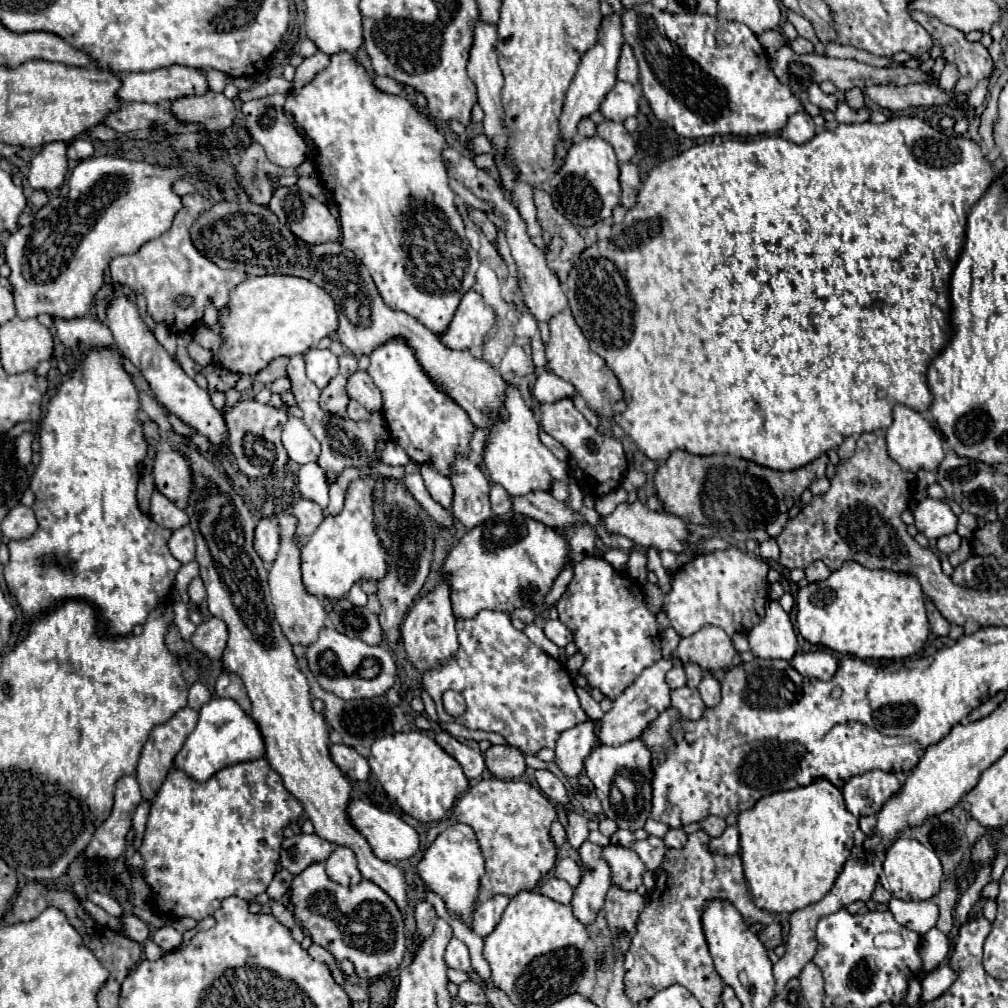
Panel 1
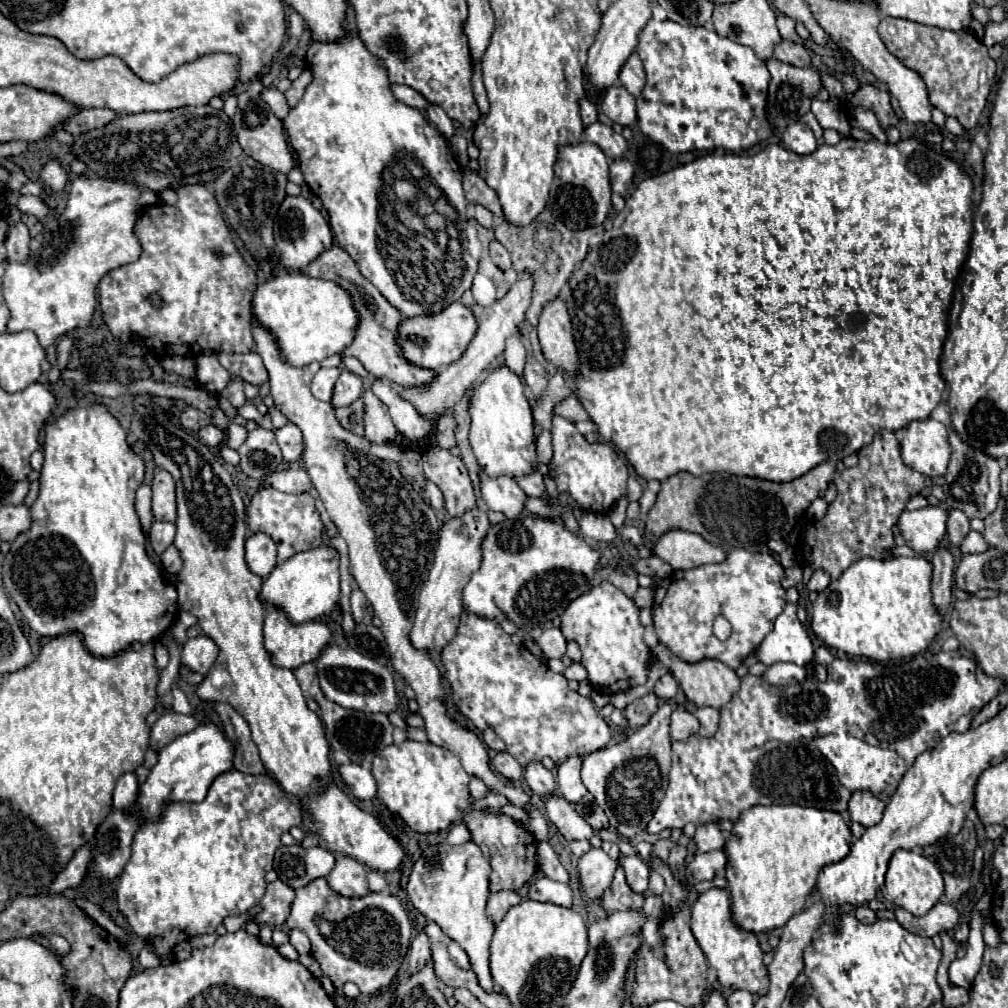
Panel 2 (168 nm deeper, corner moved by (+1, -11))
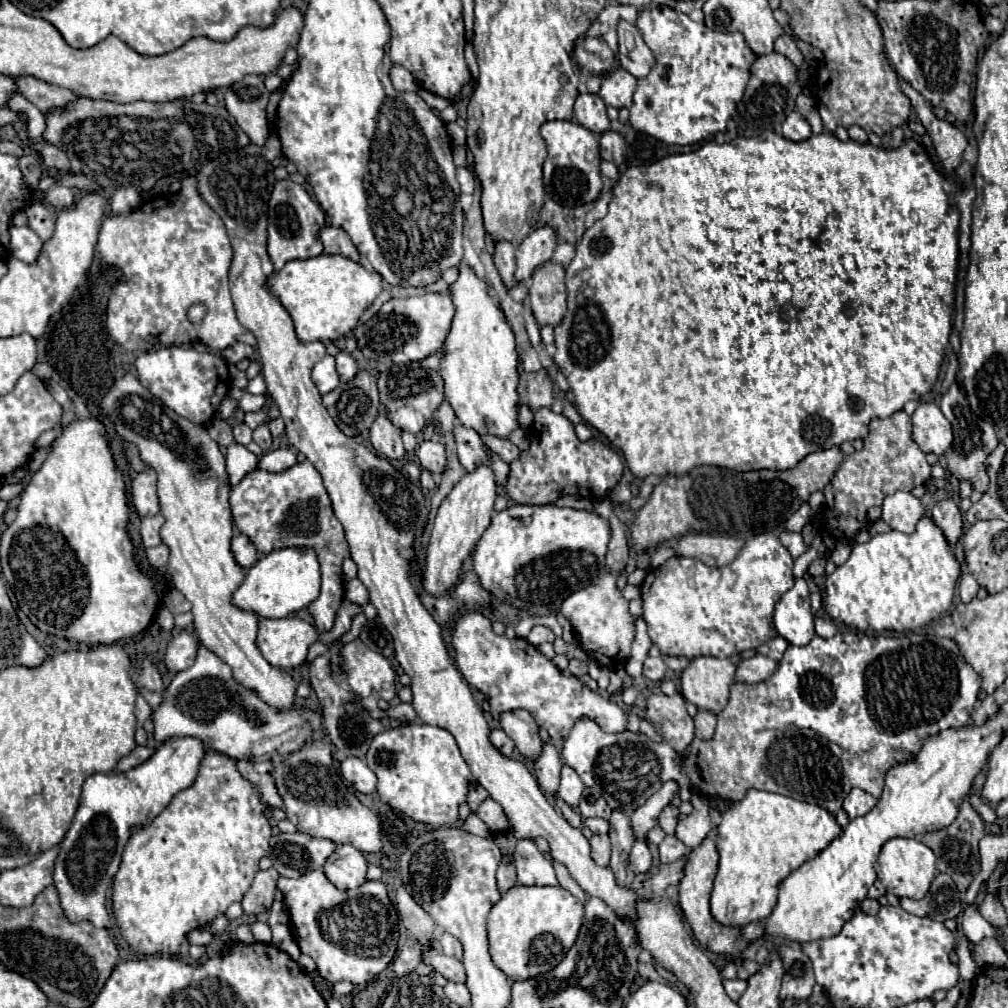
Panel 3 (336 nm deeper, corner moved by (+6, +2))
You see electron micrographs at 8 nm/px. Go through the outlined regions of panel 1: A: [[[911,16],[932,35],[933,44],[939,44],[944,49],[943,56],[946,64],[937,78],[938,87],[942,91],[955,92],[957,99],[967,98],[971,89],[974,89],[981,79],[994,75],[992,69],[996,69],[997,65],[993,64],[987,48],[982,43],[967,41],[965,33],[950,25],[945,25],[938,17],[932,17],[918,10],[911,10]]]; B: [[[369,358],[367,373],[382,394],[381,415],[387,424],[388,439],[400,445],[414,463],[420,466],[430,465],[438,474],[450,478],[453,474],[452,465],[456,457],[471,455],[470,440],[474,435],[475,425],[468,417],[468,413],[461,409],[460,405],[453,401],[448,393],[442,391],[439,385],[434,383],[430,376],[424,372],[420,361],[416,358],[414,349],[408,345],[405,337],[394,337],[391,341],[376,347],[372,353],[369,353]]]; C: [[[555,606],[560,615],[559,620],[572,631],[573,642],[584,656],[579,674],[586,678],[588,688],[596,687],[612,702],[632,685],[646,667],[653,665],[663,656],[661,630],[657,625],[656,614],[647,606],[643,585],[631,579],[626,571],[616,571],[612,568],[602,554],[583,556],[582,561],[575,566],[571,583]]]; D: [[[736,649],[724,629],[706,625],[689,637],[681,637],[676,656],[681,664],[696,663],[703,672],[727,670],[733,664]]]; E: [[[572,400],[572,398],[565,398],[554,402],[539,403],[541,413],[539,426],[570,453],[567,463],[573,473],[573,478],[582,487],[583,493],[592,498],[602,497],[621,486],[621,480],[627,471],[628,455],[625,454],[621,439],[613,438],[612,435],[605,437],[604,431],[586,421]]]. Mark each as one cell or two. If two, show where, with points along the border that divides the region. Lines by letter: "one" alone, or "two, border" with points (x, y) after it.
A: two, border (946, 63), (950, 61), (959, 73), (959, 79), (953, 90)
B: one
C: one
D: one
E: one

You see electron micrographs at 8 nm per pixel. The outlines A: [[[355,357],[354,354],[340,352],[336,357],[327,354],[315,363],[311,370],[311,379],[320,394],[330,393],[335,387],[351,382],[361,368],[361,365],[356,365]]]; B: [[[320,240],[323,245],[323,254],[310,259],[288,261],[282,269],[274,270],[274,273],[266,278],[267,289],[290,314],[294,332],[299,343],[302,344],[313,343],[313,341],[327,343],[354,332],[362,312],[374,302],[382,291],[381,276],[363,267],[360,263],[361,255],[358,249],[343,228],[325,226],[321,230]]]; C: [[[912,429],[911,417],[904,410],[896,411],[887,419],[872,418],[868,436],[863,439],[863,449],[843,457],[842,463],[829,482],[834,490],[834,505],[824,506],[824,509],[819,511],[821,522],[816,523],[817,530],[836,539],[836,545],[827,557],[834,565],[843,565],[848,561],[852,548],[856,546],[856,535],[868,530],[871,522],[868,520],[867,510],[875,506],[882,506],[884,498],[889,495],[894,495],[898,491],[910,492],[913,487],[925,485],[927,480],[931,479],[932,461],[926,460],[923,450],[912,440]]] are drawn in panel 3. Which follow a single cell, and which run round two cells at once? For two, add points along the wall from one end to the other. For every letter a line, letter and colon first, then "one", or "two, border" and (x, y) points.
A: two, border (335, 357), (334, 368), (338, 380), (342, 384)
B: two, border (323, 254), (339, 254), (359, 262)
C: one

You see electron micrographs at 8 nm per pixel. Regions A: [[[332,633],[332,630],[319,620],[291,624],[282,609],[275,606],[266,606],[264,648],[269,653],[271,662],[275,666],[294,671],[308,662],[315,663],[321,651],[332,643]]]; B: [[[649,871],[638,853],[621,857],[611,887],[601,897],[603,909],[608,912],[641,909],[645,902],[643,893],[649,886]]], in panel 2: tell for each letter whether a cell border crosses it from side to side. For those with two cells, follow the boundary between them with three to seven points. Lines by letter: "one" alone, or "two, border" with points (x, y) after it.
A: one
B: two, border (619, 860), (626, 883), (634, 891), (642, 893)

